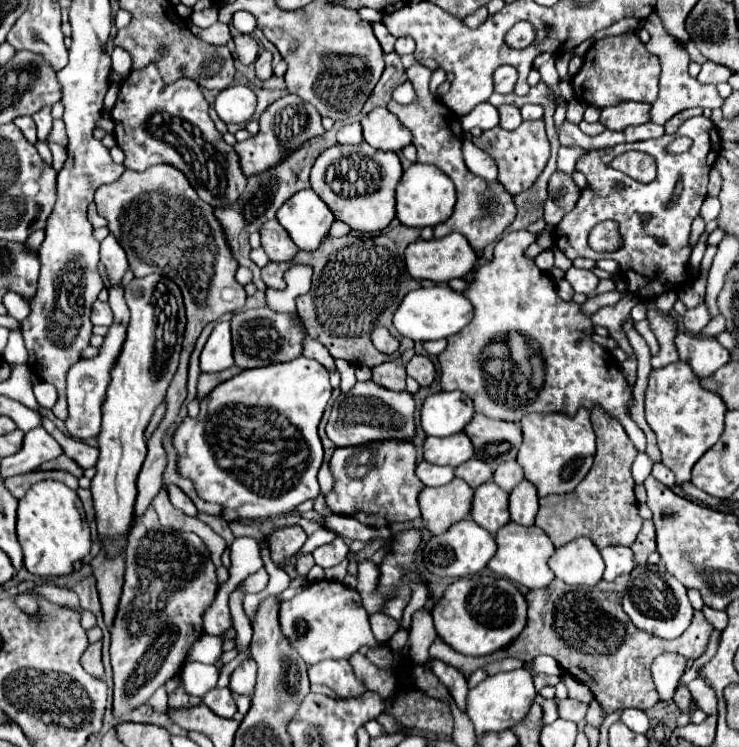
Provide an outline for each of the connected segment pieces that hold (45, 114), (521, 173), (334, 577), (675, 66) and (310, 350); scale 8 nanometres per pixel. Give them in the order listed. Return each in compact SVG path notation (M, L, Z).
M43 107L43 111L37 111L33 115L35 123L37 123L37 131L39 131L39 141L47 141L47 135L51 133L51 107Z
M541 119L537 121L523 121L515 131L505 131L501 127L493 127L483 131L479 137L473 137L473 143L487 151L499 167L499 181L511 195L519 195L527 191L535 179L541 175L547 159L549 159L549 141L545 135L545 125Z
M343 561L331 569L325 569L325 577L331 581L343 581L347 575L347 565L349 565L349 561Z
M651 13L645 19L645 29L651 33L651 41L647 43L647 49L653 51L653 55L657 55L661 59L661 81L659 81L659 97L657 101L651 105L651 121L657 125L665 125L675 113L689 109L689 107L701 107L701 109L709 109L709 107L719 107L723 103L723 99L719 97L715 85L703 85L697 79L687 75L687 65L689 65L689 55L685 45L675 39L673 35L667 33L663 21L659 19L657 13Z
M307 335L307 339L303 341L303 355L309 357L309 359L315 359L315 361L319 361L321 365L327 367L327 371L329 371L329 375L331 375L331 387L337 391L341 379L339 379L339 373L337 373L337 369L335 369L335 363L333 363L333 357L329 355L329 351L327 351L321 343L313 341L313 339Z

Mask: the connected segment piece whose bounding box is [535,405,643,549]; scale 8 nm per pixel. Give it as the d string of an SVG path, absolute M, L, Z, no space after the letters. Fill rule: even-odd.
M599 405L591 409L591 423L597 435L597 453L595 463L587 477L567 495L549 495L539 499L539 513L535 525L541 527L555 547L575 539L589 537L597 549L607 545L631 545L641 531L643 519L637 513L635 499L635 481L631 477L631 465L637 457L637 449L625 433L625 427L619 419L611 417Z

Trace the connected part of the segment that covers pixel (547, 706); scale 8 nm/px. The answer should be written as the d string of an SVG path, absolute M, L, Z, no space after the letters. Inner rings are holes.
M538 693L535 702L543 707L543 721L541 721L541 729L545 725L549 725L558 718L557 706L554 700L544 699Z

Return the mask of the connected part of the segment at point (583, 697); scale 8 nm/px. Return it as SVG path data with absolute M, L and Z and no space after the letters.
M569 673L563 675L563 683L567 685L567 689L569 689L569 697L571 697L571 699L577 699L577 701L581 701L581 703L585 703L585 705L589 705L589 703L593 701L593 693L591 693L591 689L589 689L587 685L583 685L581 681L577 681L575 677L571 677Z

